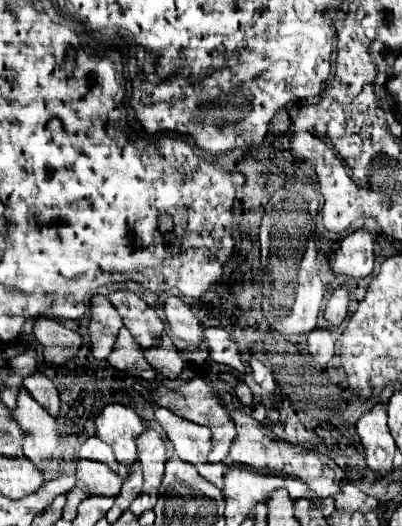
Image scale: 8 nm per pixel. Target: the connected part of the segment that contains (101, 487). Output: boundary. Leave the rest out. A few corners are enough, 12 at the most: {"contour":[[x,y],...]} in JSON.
{"contour":[[77,463],[73,505],[87,495],[115,497],[125,475],[105,463]]}

